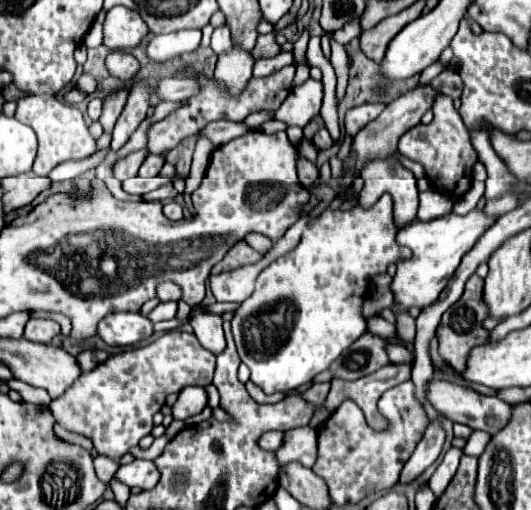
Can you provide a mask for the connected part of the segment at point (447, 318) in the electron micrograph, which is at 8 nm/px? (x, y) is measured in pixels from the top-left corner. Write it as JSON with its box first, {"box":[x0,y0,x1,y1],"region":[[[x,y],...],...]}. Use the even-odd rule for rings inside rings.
{"box":[436,275,488,371],"region":[[[472,275],[466,283],[464,295],[458,299],[456,305],[452,305],[444,313],[442,323],[436,331],[436,337],[440,343],[438,351],[440,351],[442,359],[446,359],[446,363],[452,365],[456,371],[460,371],[460,367],[464,367],[464,359],[468,357],[468,351],[476,345],[486,343],[486,339],[488,339],[488,331],[482,327],[482,321],[488,317],[488,307],[484,307],[484,301],[482,301],[482,287],[484,287],[484,281],[478,275]]]}

